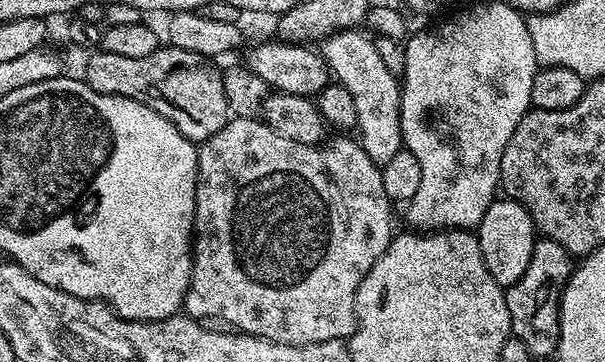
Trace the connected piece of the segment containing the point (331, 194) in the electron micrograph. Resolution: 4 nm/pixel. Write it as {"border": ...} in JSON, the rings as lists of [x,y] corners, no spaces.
{"border":[[[234,116],[224,128],[220,128],[220,132],[216,132],[207,142],[198,146],[198,187],[194,205],[192,265],[190,287],[184,303],[185,313],[189,317],[213,320],[223,327],[233,328],[244,334],[260,336],[273,342],[292,344],[293,346],[316,344],[324,340],[346,340],[358,329],[358,317],[354,311],[356,292],[360,288],[364,276],[368,276],[372,264],[376,264],[376,260],[380,260],[380,256],[390,243],[392,201],[387,192],[384,192],[384,180],[379,163],[370,159],[368,152],[364,152],[361,144],[357,141],[349,142],[346,138],[349,137],[338,136],[335,142],[327,141],[325,144],[310,146],[285,139],[262,120]]]}

